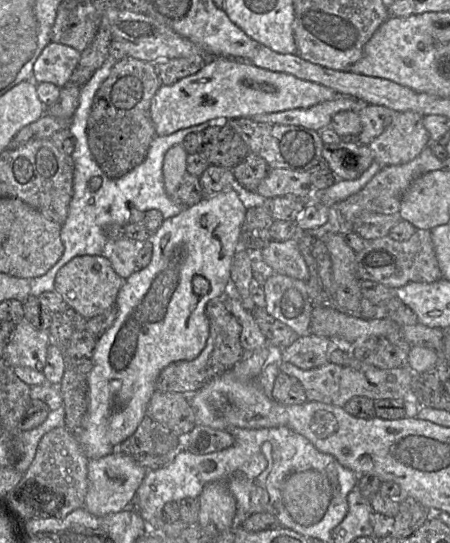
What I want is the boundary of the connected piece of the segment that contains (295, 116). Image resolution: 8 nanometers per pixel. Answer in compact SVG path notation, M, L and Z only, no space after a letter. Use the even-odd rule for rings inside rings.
M339 96L336 99L316 104L309 108L299 108L259 114L250 117L258 123L281 124L301 126L320 132L325 128L330 128L332 118L341 111L359 111L362 102L346 96Z

